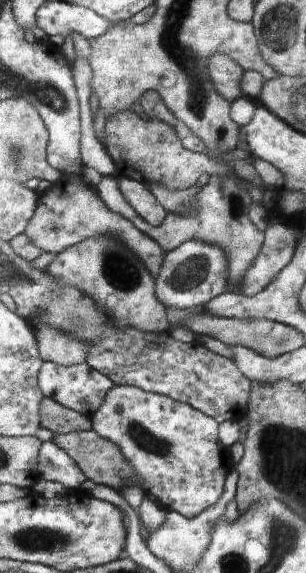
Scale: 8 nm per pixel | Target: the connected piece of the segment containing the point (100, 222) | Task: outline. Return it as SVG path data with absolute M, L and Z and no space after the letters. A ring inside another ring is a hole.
M81 176L74 177L70 177L67 181L61 180L52 184L48 191L45 191L42 196L38 196L36 209L25 230L25 234L31 239L31 242L34 242L35 246L40 247L43 252L60 253L67 247L77 245L81 241L94 240L95 237L117 237L119 242L123 242L124 245L127 244L128 248L134 251L135 256L139 256L146 263L146 267L157 280L158 274L162 272L162 266L165 265L166 250L158 242L155 242L150 235L139 231L129 219L120 214L115 214L109 209L95 187L87 184Z

